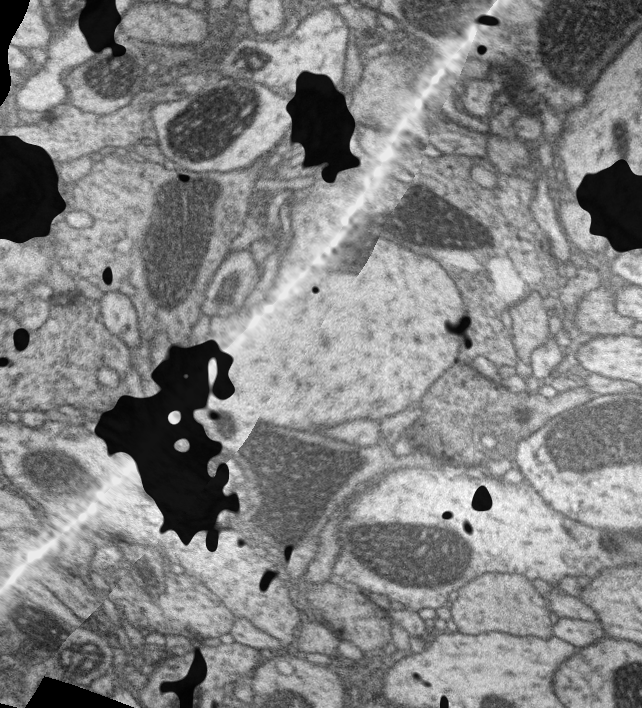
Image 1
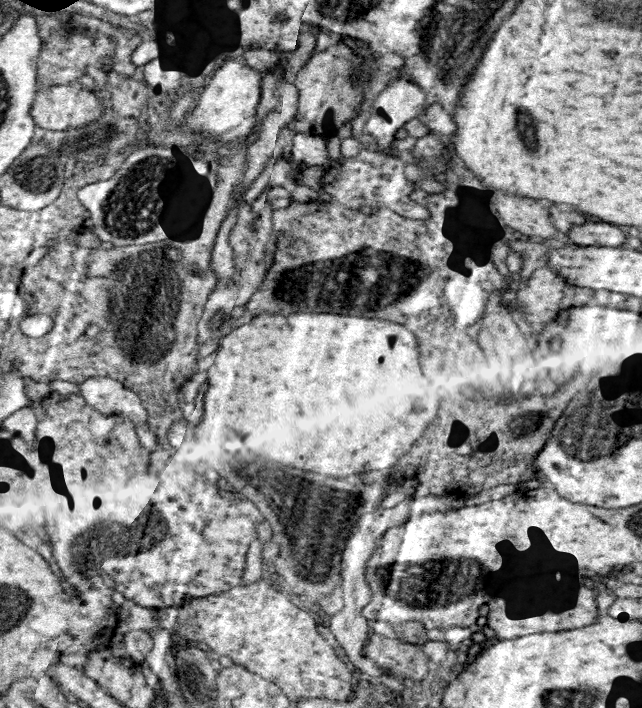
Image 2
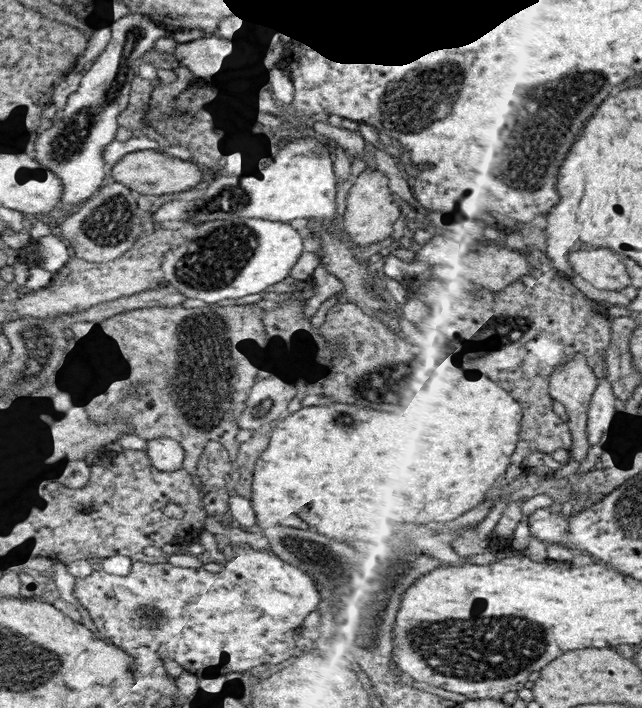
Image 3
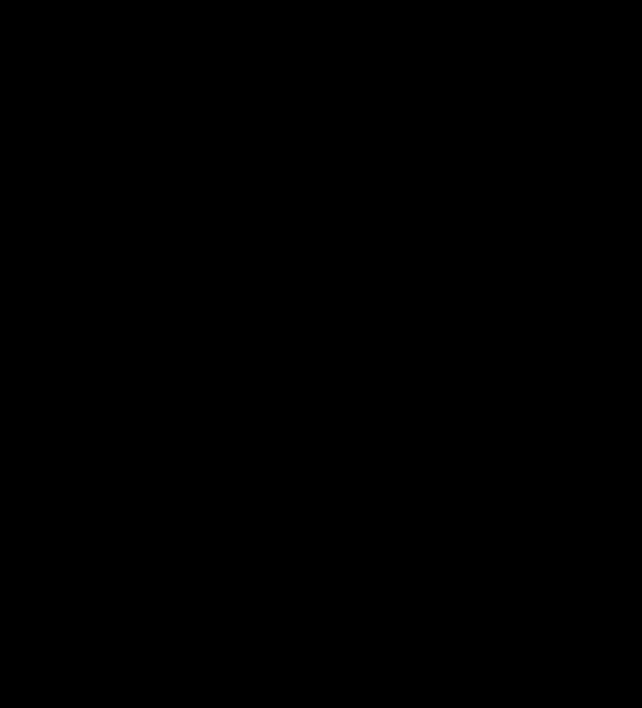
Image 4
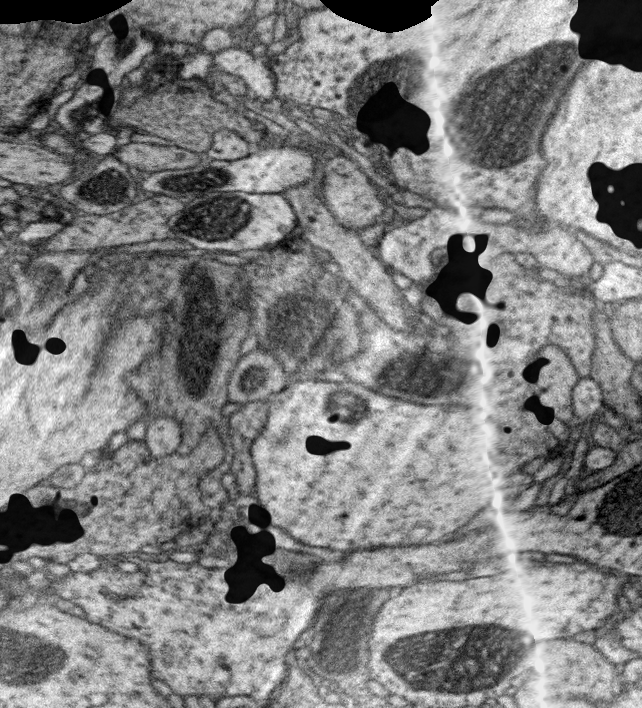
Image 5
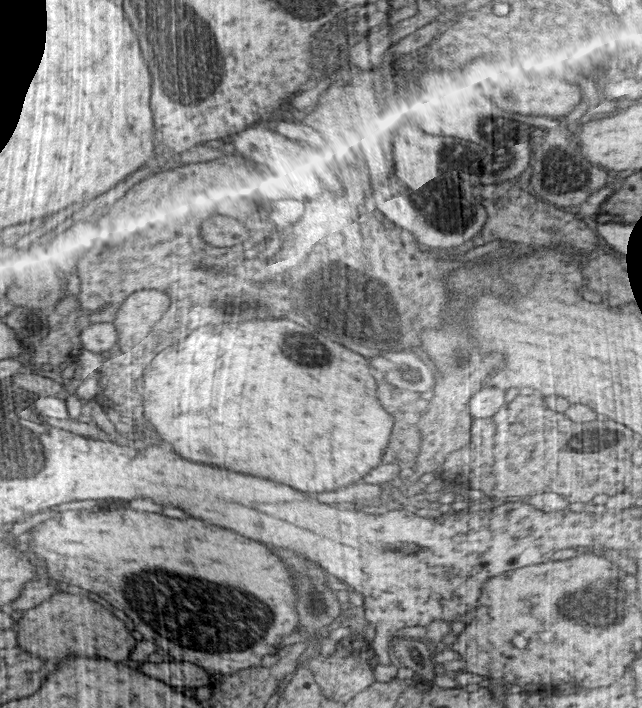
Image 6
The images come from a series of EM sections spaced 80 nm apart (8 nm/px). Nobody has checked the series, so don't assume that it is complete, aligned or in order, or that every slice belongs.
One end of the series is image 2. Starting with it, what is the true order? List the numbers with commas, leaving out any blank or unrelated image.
2, 1, 3, 5, 6

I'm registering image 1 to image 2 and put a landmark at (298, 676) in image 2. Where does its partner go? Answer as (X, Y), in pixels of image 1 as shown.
(243, 606)

